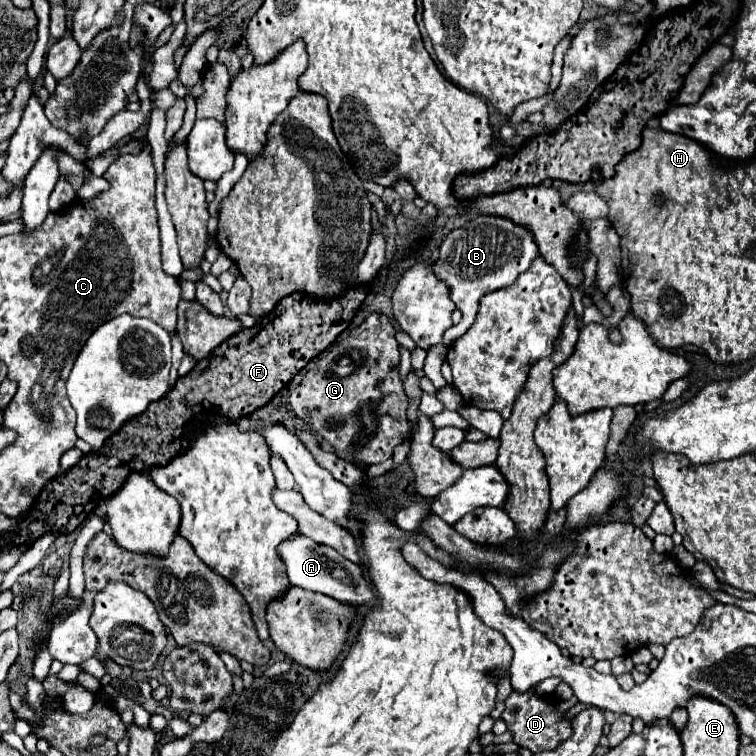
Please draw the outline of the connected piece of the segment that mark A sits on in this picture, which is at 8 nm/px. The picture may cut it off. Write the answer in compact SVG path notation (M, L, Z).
M294 534L278 544L278 554L286 564L288 580L292 586L300 586L304 590L326 594L342 604L364 604L374 598L368 582L362 576L360 566L338 554L334 548L326 544L316 544L304 534Z

